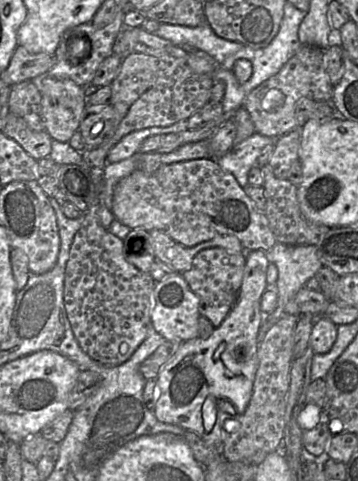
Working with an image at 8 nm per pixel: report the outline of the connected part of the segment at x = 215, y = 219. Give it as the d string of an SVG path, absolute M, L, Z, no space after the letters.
M215 158L162 164L153 173L134 170L115 186L111 212L116 220L131 230L160 230L184 247L194 247L221 235L238 238L244 253L252 250L269 251L277 243L264 212L256 208L236 178L224 171Z

